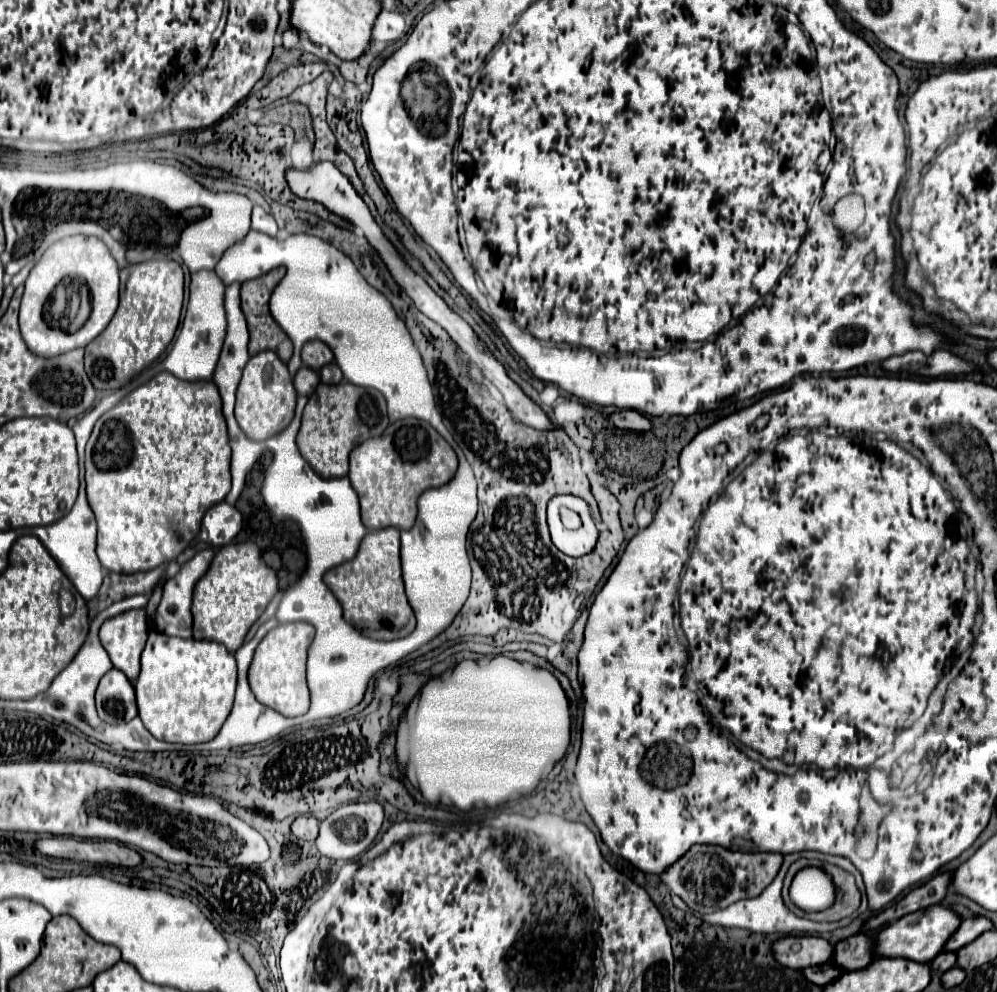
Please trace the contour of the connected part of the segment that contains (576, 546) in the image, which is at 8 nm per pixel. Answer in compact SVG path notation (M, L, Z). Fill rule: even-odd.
M554 495L548 503L548 527L552 535L552 543L570 557L582 557L594 549L598 539L598 529L590 517L590 509L582 497L576 495ZM566 505L568 509L576 511L582 519L580 529L566 529L560 521L560 507Z

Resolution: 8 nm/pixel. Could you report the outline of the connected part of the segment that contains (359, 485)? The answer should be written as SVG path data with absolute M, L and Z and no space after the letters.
M400 419L380 437L370 437L350 453L350 483L360 499L364 527L410 529L416 519L416 501L422 491L448 483L458 467L454 449L422 419Z

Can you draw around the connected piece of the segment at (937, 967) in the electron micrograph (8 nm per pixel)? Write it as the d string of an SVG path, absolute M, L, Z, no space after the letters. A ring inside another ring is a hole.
M946 951L938 953L938 955L930 961L930 969L932 969L932 971L938 971L938 973L944 973L944 971L948 971L948 969L954 967L954 965L956 965L956 953L946 953Z

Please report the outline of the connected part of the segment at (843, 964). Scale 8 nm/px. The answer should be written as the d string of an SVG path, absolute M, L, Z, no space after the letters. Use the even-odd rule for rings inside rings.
M858 933L850 939L838 941L834 945L832 963L836 963L844 971L856 971L866 967L874 959L874 943L868 935Z

